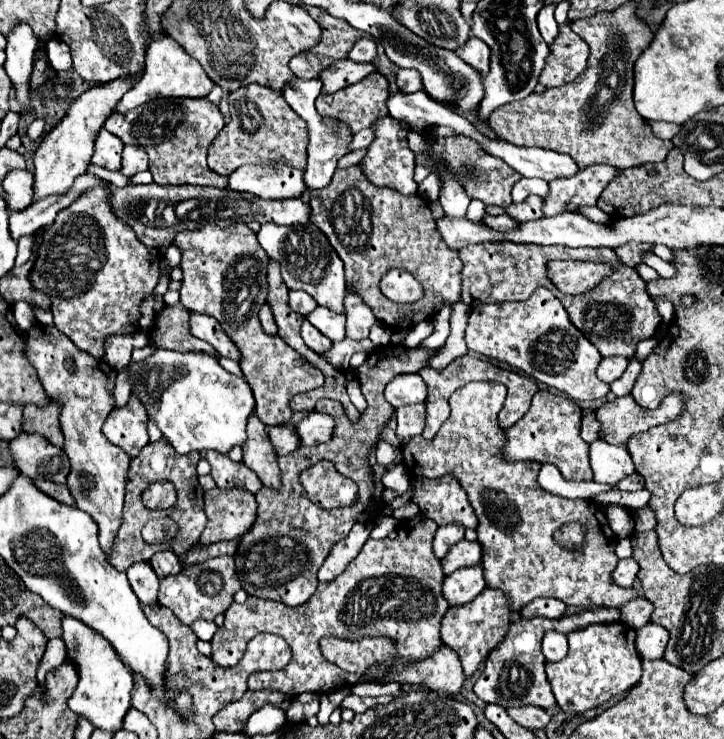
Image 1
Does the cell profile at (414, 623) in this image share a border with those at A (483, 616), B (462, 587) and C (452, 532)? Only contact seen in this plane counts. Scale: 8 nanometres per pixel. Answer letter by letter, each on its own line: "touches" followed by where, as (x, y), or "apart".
A: touches (440, 625)
B: touches (443, 593)
C: touches (432, 546)

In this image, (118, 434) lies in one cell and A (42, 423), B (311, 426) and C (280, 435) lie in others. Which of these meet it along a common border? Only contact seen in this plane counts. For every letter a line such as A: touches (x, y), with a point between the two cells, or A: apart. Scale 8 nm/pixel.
A: apart
B: apart
C: apart

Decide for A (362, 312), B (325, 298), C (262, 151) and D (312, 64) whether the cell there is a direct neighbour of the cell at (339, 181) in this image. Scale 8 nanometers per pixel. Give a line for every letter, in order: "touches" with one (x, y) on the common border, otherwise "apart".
A: touches (365, 303)
B: touches (334, 249)
C: apart
D: apart

